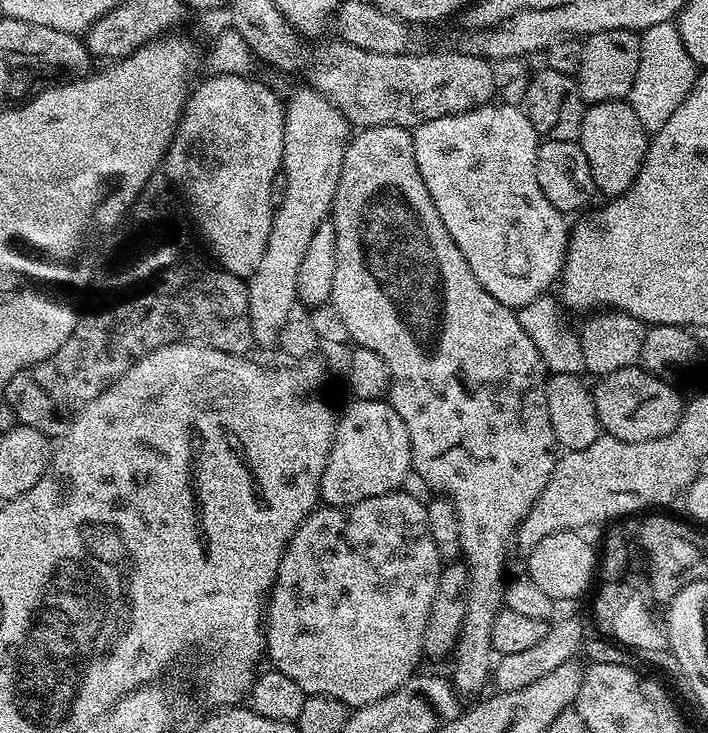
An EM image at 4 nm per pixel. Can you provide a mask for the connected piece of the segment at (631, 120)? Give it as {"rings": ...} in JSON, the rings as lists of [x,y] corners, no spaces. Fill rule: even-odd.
{"rings":[[[607,100],[585,107],[578,143],[586,154],[586,162],[590,162],[590,174],[601,197],[621,196],[632,187],[638,170],[644,165],[649,139],[650,133],[638,122],[638,114],[624,100]]]}

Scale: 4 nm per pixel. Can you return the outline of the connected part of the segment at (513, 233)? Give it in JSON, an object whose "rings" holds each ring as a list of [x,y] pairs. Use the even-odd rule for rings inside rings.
{"rings":[[[496,103],[427,120],[412,132],[412,141],[418,174],[422,174],[422,182],[426,182],[426,190],[430,190],[430,198],[446,230],[450,230],[450,238],[462,250],[462,258],[470,262],[474,278],[502,306],[519,310],[534,302],[534,298],[545,295],[552,283],[557,283],[568,250],[570,224],[564,221],[567,220],[565,213],[550,206],[550,198],[538,186],[536,155],[542,137],[534,130],[527,111],[520,106]]]}

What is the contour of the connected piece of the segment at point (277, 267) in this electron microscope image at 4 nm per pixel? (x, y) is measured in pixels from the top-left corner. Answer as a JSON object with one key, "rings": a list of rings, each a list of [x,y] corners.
{"rings":[[[303,86],[292,97],[287,97],[284,109],[284,163],[282,171],[286,178],[286,194],[280,204],[275,205],[270,226],[270,238],[266,238],[266,251],[258,270],[247,277],[248,301],[250,302],[250,330],[257,345],[268,348],[277,343],[282,326],[293,319],[292,307],[297,307],[298,269],[302,267],[302,258],[310,247],[318,226],[329,219],[332,203],[338,190],[338,178],[342,174],[342,158],[348,149],[350,125],[347,118],[320,92],[311,86]]]}

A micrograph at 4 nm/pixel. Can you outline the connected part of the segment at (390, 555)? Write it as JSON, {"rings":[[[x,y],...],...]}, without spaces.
{"rings":[[[397,490],[382,494],[378,498],[366,498],[348,508],[317,507],[300,523],[299,530],[293,534],[288,549],[284,551],[276,583],[272,586],[270,599],[266,604],[266,656],[267,659],[268,656],[272,659],[271,667],[275,671],[286,674],[286,678],[291,678],[293,682],[298,682],[298,686],[302,686],[308,696],[338,698],[347,704],[349,709],[355,710],[361,704],[386,698],[386,694],[398,690],[401,683],[410,679],[417,671],[416,663],[424,656],[426,622],[430,618],[430,602],[434,602],[434,590],[438,590],[442,561],[438,546],[434,546],[434,538],[430,538],[427,503],[404,491]]]}

